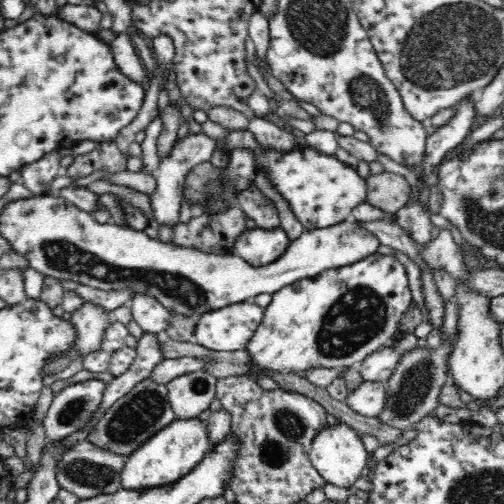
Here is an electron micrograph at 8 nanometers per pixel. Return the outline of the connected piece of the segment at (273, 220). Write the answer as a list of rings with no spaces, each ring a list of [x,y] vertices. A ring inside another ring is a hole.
[[[251,186],[249,189],[244,190],[238,193],[236,196],[236,200],[238,201],[237,205],[241,208],[249,218],[255,220],[257,224],[257,228],[261,228],[262,230],[276,230],[276,228],[280,227],[280,221],[278,219],[277,210],[273,206],[269,205],[270,200],[262,195],[262,192],[257,189],[255,186]]]

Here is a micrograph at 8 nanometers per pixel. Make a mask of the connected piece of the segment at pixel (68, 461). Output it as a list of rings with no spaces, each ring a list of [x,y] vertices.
[[[90,441],[76,444],[72,450],[68,450],[64,454],[64,458],[58,464],[58,474],[56,474],[58,475],[58,483],[60,483],[61,488],[76,494],[79,499],[116,492],[120,489],[120,474],[125,459],[126,456],[104,450]]]

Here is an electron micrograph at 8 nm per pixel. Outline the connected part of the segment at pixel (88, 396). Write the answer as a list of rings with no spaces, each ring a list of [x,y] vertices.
[[[96,379],[73,383],[54,399],[43,421],[48,440],[59,441],[82,428],[98,408],[106,384]]]

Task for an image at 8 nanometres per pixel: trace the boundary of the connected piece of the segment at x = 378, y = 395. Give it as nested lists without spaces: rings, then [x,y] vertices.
[[[362,382],[349,392],[345,403],[360,416],[377,417],[386,404],[386,388],[382,382]]]

